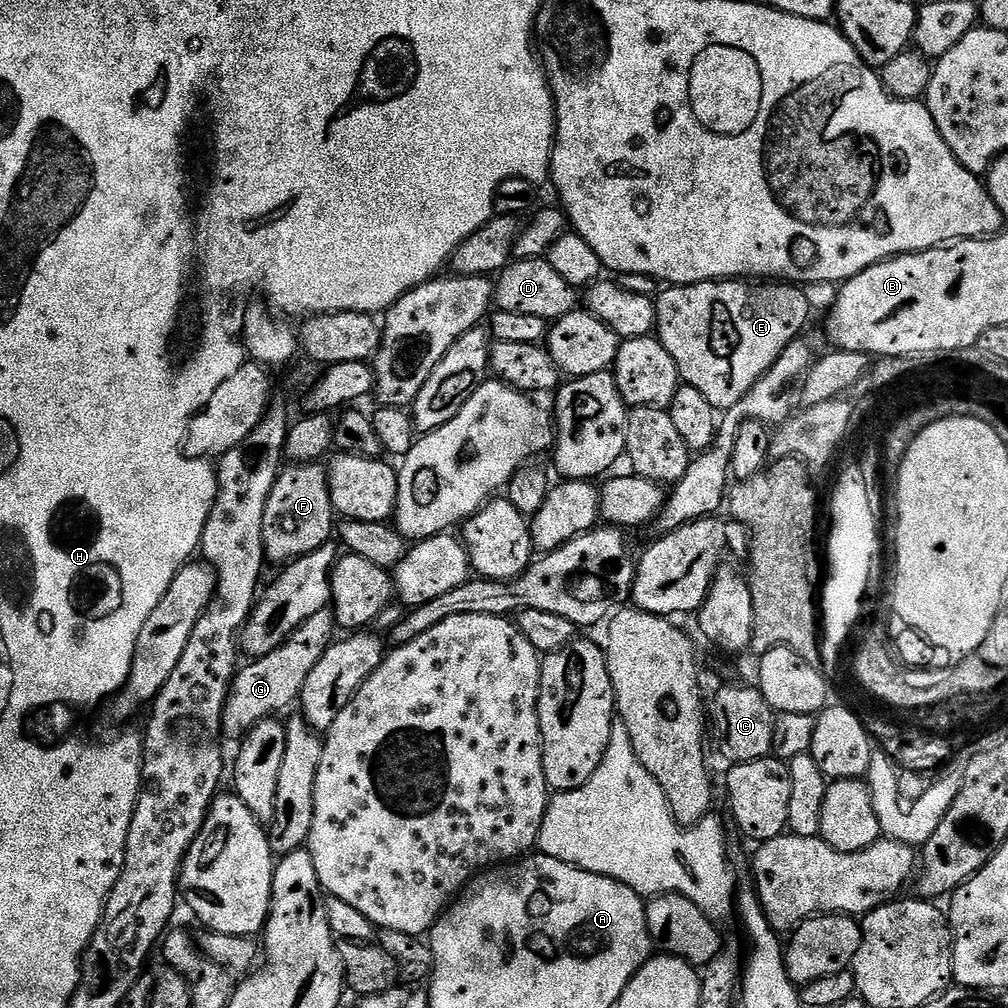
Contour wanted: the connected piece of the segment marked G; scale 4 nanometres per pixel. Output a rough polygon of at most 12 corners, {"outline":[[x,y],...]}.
{"outline":[[331,607],[282,646],[243,665],[224,704],[223,735],[299,701],[338,625]]}

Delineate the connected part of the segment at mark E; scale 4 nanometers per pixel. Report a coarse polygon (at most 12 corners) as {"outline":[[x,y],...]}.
{"outline":[[668,286],[655,335],[717,410],[813,315],[804,288]]}

